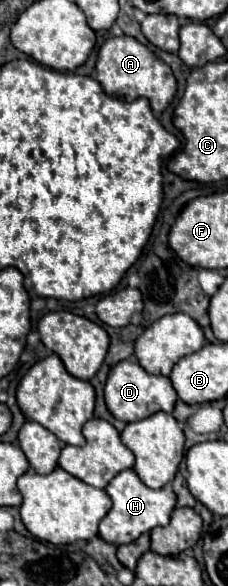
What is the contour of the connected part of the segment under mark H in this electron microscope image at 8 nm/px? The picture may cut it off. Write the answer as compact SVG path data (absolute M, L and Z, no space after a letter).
M126 469L118 473L106 487L106 493L112 499L112 509L100 521L100 537L114 545L124 545L136 541L142 533L152 531L154 527L166 525L170 521L170 513L176 507L176 495L172 489L150 489L146 487L134 469Z

